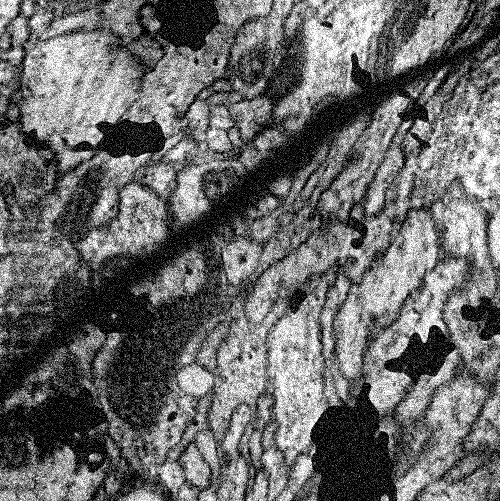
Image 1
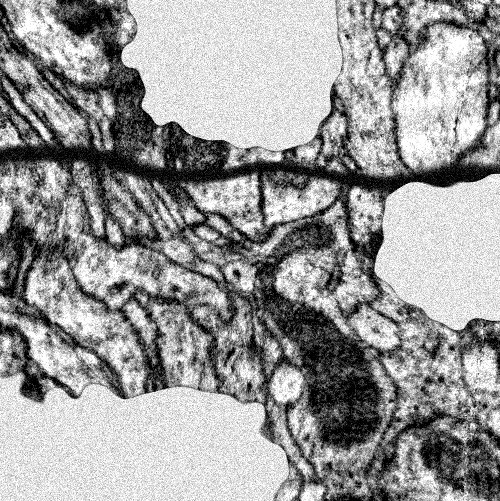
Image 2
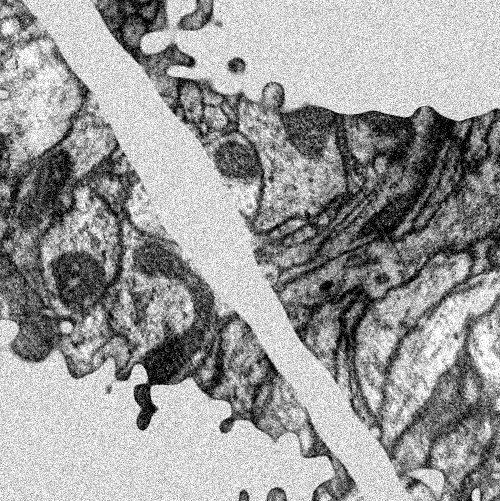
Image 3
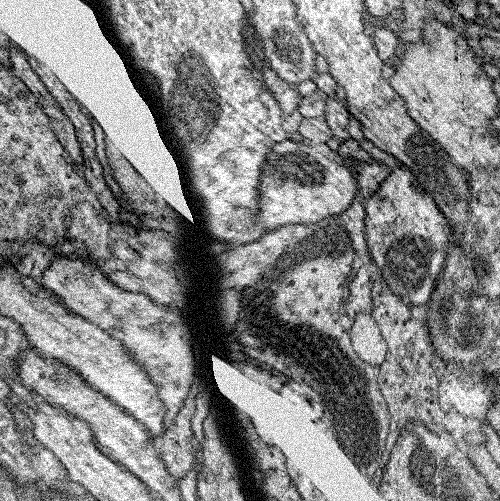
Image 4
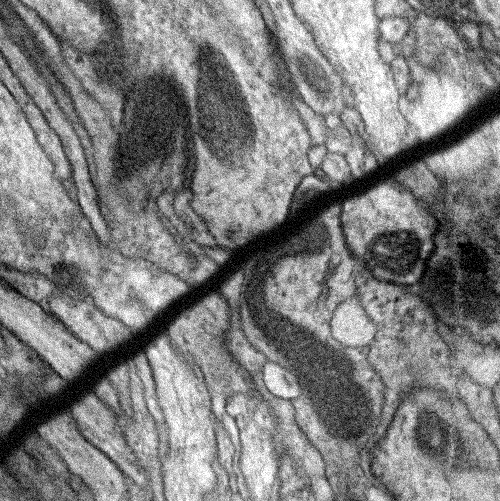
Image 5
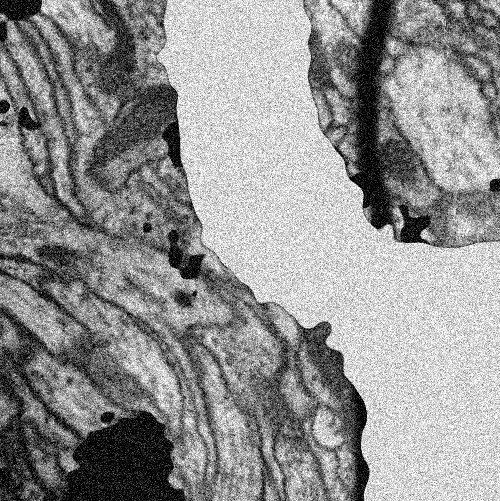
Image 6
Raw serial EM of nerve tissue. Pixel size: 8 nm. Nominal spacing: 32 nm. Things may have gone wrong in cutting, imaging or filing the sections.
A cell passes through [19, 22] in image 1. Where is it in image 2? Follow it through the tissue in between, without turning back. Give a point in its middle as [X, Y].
[496, 20]

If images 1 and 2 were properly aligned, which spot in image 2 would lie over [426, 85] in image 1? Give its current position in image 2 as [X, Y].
[46, 127]

